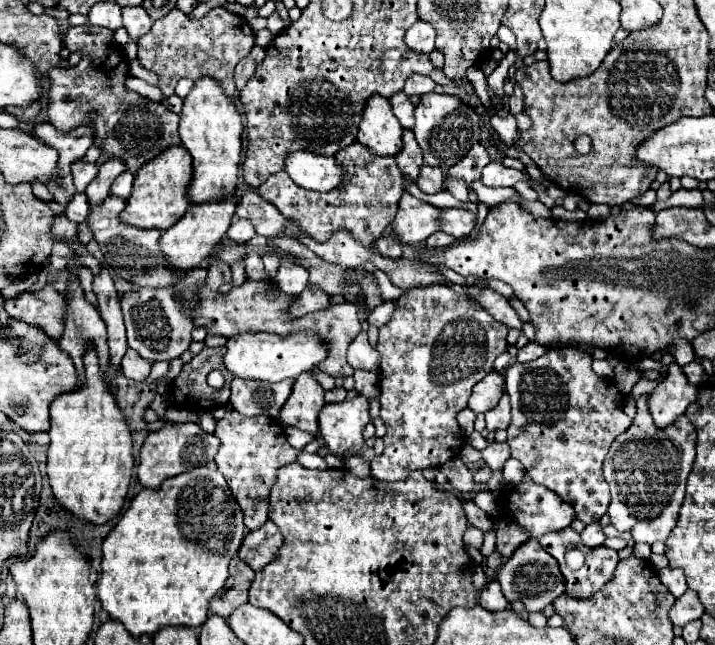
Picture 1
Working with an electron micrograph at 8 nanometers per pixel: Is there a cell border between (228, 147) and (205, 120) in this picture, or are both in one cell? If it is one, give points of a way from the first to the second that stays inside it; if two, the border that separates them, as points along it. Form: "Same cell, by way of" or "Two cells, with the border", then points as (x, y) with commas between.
Same cell, by way of (217, 131)

